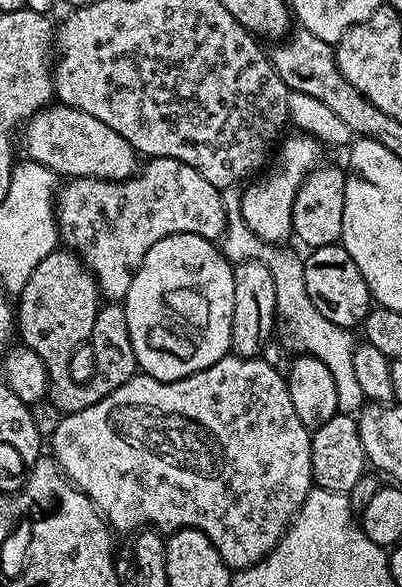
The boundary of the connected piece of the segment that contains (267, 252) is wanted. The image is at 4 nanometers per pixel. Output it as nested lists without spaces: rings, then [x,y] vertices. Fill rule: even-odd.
[[[264,247],[261,259],[269,266],[275,279],[277,290],[277,306],[275,311],[278,316],[277,332],[283,335],[283,344],[292,348],[292,353],[312,356],[325,366],[329,366],[329,374],[333,374],[333,382],[337,382],[337,396],[339,398],[339,412],[355,414],[364,407],[365,401],[361,385],[357,383],[357,370],[355,369],[356,337],[348,329],[337,326],[313,306],[313,298],[305,290],[305,274],[303,273],[303,260],[295,257],[291,252],[274,252],[274,247]]]

